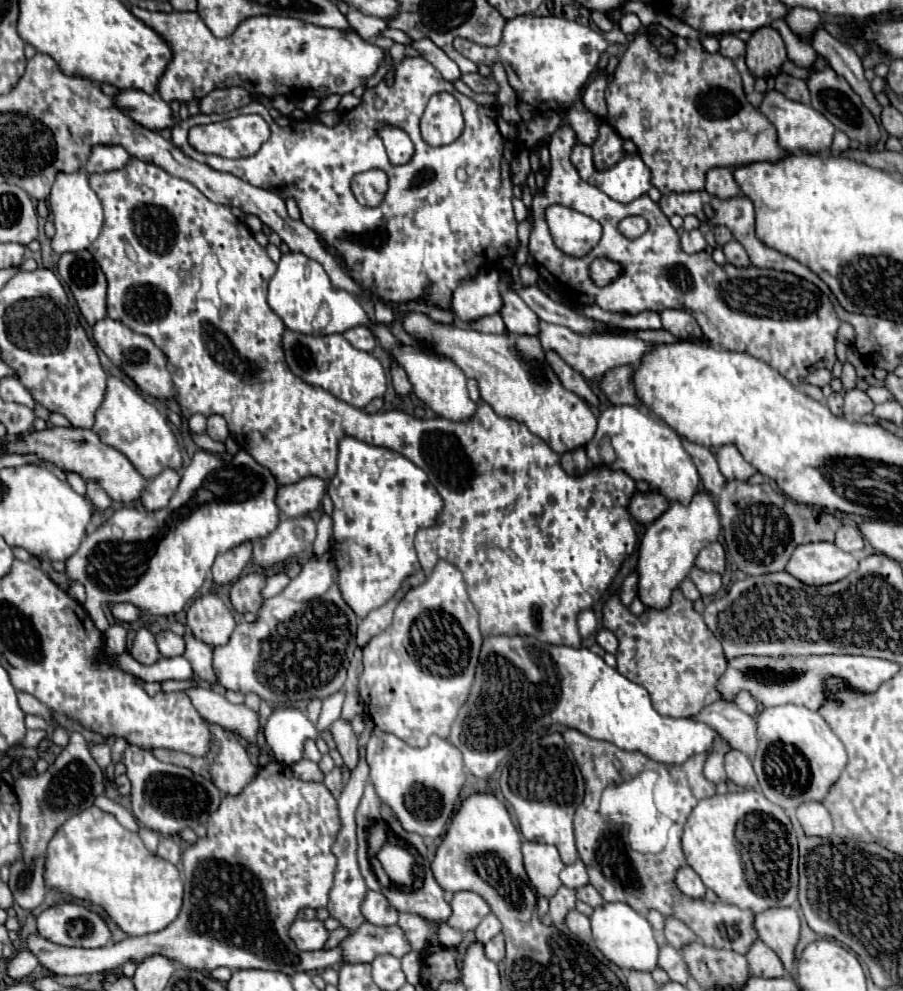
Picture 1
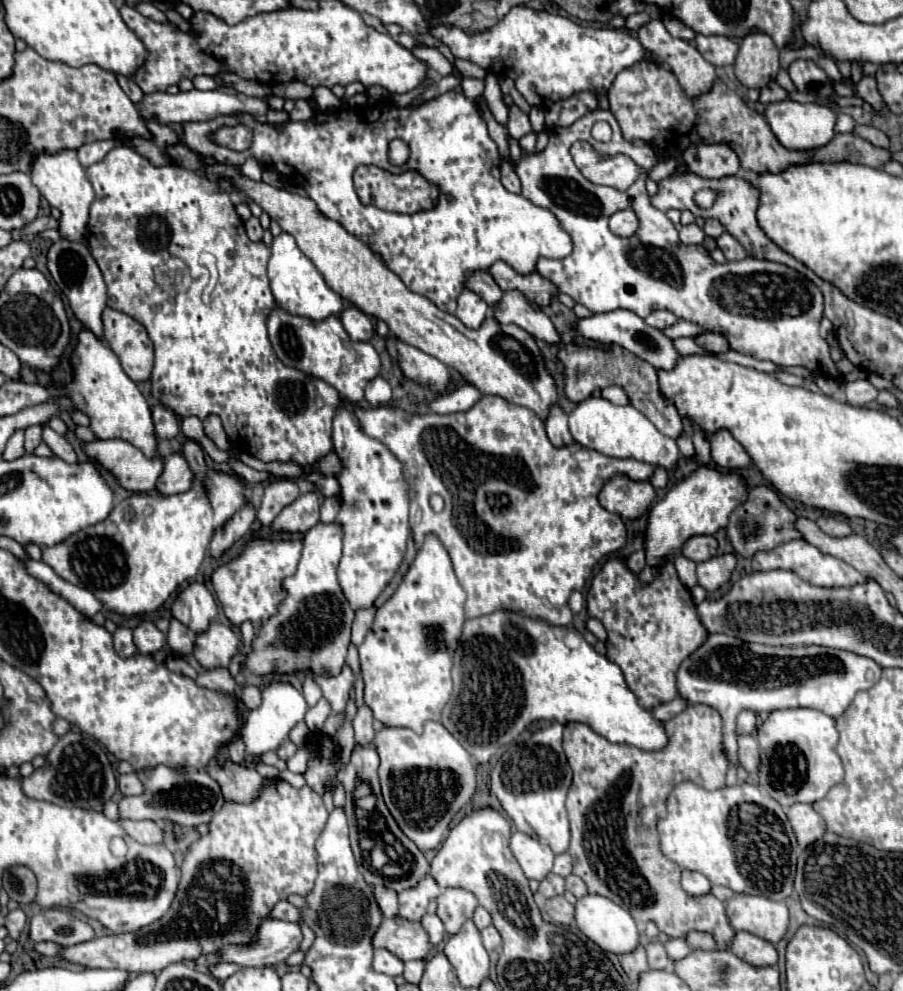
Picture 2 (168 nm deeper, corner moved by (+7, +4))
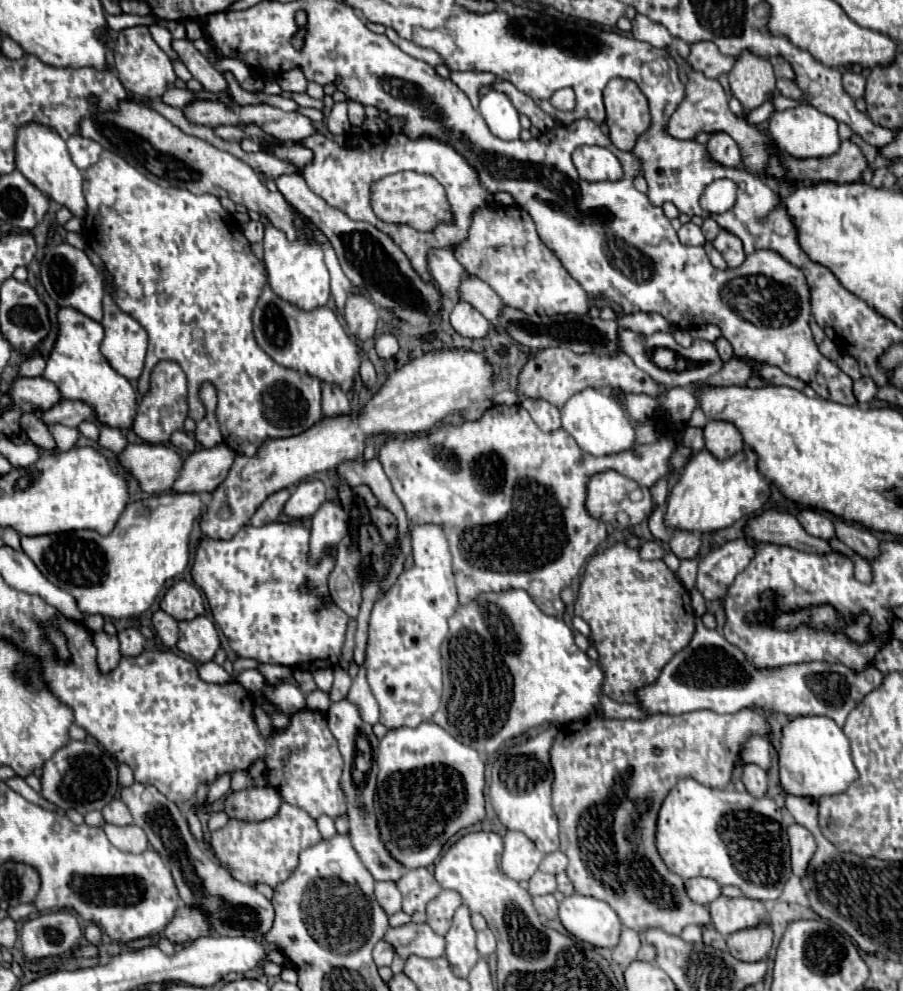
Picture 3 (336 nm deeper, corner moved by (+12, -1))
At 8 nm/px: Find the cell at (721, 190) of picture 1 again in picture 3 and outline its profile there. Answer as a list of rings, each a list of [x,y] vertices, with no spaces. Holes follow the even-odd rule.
[[[713,132],[709,142],[707,142],[707,148],[709,148],[709,154],[713,156],[713,160],[717,160],[719,164],[729,166],[729,168],[741,166],[739,146],[737,146],[737,142],[729,134]]]

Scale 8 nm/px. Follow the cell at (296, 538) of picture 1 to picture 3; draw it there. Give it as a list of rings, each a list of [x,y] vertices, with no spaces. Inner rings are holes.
[[[321,480],[301,482],[285,504],[289,518],[311,518],[315,510],[325,502],[325,484]]]

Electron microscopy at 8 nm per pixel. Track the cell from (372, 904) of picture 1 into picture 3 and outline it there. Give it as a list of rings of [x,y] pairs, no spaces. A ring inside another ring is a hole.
[[[375,882],[375,898],[387,914],[401,910],[401,894],[395,882]]]

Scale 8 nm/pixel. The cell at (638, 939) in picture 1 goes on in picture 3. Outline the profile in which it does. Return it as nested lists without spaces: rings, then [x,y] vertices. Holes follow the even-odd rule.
[[[571,894],[559,904],[559,920],[569,934],[593,946],[613,948],[619,942],[619,916],[603,900]]]

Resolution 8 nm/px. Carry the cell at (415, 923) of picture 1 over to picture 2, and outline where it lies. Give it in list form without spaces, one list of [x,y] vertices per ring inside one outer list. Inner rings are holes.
[[[428,875],[424,881],[418,883],[418,887],[402,891],[398,895],[398,905],[400,905],[400,917],[408,919],[408,921],[420,921],[422,915],[426,915],[426,907],[428,901],[432,897],[438,897],[440,887],[438,883]]]

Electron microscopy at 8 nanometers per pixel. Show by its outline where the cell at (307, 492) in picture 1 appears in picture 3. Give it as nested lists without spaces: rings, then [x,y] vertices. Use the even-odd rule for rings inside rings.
[[[283,488],[283,490],[277,490],[273,492],[255,512],[255,516],[251,518],[251,524],[253,526],[261,526],[261,524],[269,524],[269,522],[275,522],[277,516],[283,512],[283,506],[289,498],[289,490]]]

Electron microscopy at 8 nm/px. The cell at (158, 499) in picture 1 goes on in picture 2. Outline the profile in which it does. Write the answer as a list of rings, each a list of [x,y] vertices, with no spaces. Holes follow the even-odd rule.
[[[170,455],[164,459],[162,477],[158,477],[156,491],[160,495],[176,495],[188,491],[192,485],[192,471],[182,455]]]

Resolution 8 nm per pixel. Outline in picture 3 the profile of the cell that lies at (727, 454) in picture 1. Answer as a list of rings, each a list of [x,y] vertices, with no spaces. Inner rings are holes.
[[[709,420],[703,432],[705,432],[705,448],[719,460],[725,460],[745,448],[741,432],[731,422]]]

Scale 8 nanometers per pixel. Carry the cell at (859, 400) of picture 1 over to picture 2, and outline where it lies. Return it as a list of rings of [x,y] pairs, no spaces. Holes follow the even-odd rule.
[[[866,379],[852,381],[852,383],[844,383],[844,395],[846,395],[846,403],[850,403],[854,407],[864,407],[876,399],[878,389]]]

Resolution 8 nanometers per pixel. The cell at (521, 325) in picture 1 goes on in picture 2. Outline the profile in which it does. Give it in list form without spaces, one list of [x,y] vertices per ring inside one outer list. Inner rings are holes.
[[[476,271],[468,277],[466,281],[466,287],[472,289],[474,293],[478,293],[490,309],[496,309],[500,305],[500,299],[502,299],[502,289],[494,283],[494,279],[486,273],[486,271]]]

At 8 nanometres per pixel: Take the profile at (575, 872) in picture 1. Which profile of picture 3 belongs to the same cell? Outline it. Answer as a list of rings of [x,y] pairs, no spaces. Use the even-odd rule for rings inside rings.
[[[553,852],[553,854],[545,854],[545,858],[541,860],[539,870],[549,872],[549,874],[559,874],[567,868],[567,856],[563,852]]]

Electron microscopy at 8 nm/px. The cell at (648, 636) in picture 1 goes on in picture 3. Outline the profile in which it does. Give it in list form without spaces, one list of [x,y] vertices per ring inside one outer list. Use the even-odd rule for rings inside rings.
[[[625,542],[611,544],[587,562],[575,600],[575,614],[585,622],[591,622],[589,640],[599,652],[597,664],[601,666],[601,670],[605,670],[605,686],[601,686],[601,692],[615,702],[637,702],[635,692],[655,682],[663,666],[689,644],[695,632],[691,598],[677,576],[665,566],[663,560],[641,560],[639,550],[629,548]]]

